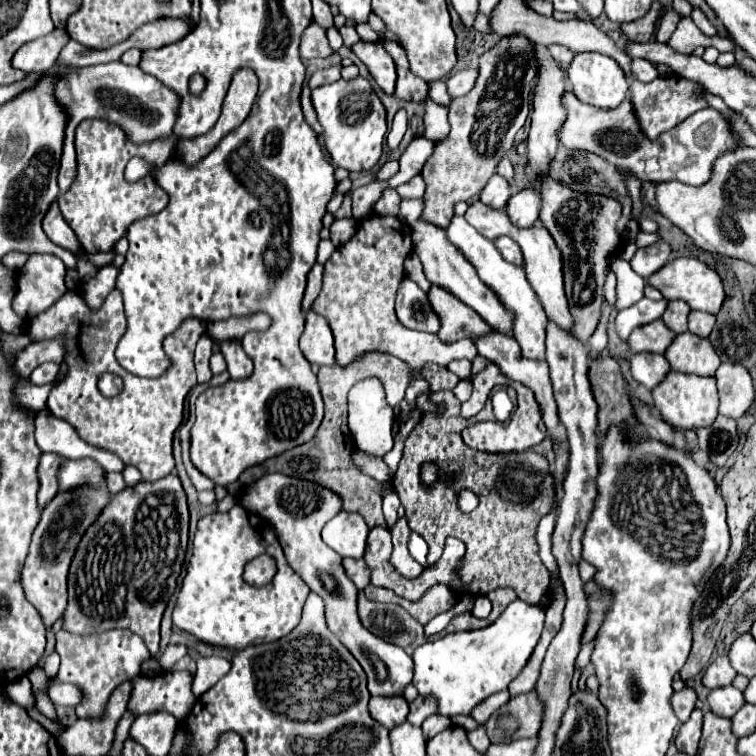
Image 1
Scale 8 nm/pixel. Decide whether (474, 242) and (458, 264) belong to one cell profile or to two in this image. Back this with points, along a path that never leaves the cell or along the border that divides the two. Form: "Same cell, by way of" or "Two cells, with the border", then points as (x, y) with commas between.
Two cells, with the border (446, 229), (447, 238), (471, 262), (479, 278), (495, 292), (499, 300), (503, 302), (504, 307), (514, 312), (514, 322)

